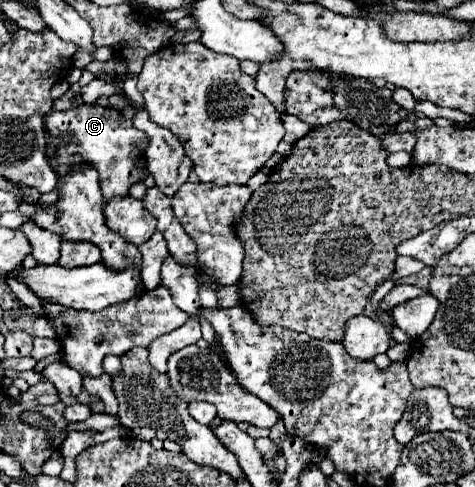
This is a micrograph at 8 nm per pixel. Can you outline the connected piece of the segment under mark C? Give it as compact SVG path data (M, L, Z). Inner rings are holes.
M80 104L76 108L56 112L50 110L44 116L44 130L48 136L62 138L62 136L72 136L66 144L60 144L52 170L62 178L68 176L72 166L78 164L92 164L98 170L98 182L102 188L104 202L112 200L114 196L128 196L128 190L132 184L142 182L148 174L144 166L138 166L136 160L142 160L148 148L148 136L138 130L132 120L126 120L120 110L110 108L110 106L98 106L98 104Z

